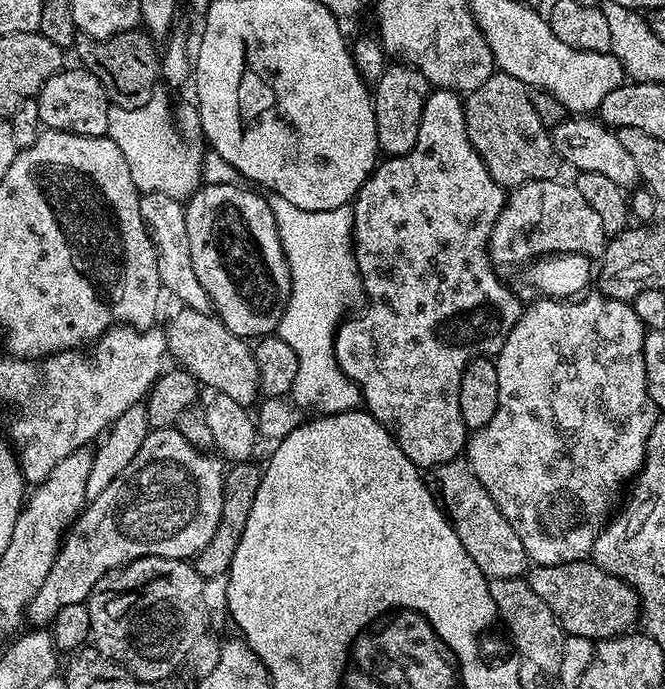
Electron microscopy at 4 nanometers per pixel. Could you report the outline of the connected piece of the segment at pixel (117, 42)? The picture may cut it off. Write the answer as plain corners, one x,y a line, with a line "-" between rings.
132,29
120,32
119,35
105,41
105,48
111,50
107,56
96,55
96,48
100,42
91,36
77,35
74,39
72,52
78,56
77,60
89,72
94,73
103,84
104,92
109,101
117,108
136,109
155,95
154,86
158,83
159,75
159,53
154,48
155,41
148,33

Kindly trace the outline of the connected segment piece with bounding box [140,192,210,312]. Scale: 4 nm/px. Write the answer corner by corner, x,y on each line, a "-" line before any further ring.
149,192
141,195
140,213
151,235
152,243
156,245
158,258
158,274
165,293
173,292
185,307
204,312
209,309
210,297
198,282
198,274
194,274
194,262
190,258
190,238
186,238
185,205
179,199
162,192

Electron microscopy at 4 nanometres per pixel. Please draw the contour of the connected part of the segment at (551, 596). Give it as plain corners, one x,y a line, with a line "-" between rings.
588,558
555,563
530,569
526,579
530,590
550,606
554,618
567,635
599,642
631,633
635,624
637,627
638,613
642,608
640,597
615,572
602,570

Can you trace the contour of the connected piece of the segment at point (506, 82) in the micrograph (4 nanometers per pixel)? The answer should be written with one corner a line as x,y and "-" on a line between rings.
496,70
478,90
464,100
466,130
474,150
490,170
494,182
511,190
531,180
554,180
561,175
562,161
552,144
549,125
539,117
532,101
533,93
518,78

